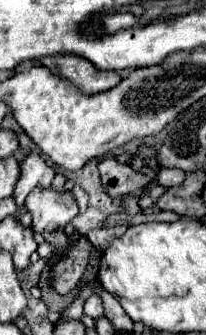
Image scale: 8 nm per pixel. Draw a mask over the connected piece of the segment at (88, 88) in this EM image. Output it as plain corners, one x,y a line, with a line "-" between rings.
54,55
40,59
44,67
48,67
54,75
70,81
84,95
96,95
110,91
122,81
118,71
98,71
88,63
88,59
80,59
76,55

